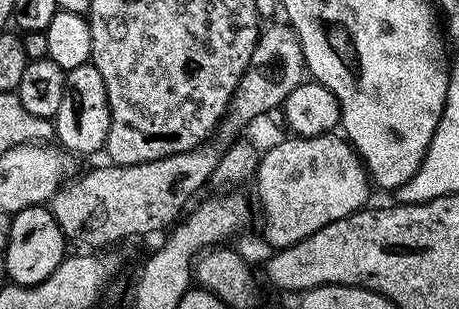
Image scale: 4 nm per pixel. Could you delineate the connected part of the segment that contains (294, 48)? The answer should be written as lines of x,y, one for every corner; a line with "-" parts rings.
280,22
262,31
257,37
257,45
249,59
247,70
229,101
229,110
219,125
219,132
228,138
236,137
252,120
268,114
272,108
280,109
285,100
301,84
306,83
307,69
301,49
301,42
292,24

